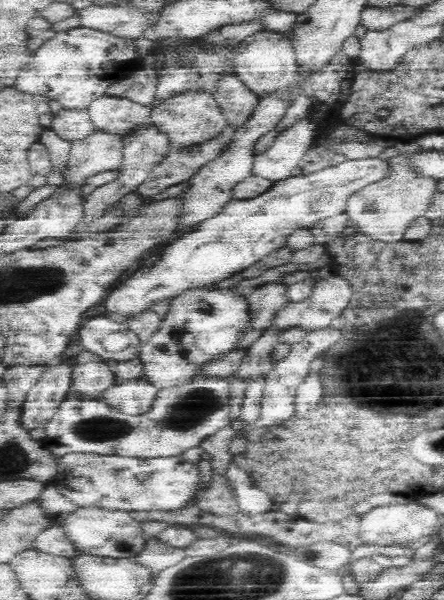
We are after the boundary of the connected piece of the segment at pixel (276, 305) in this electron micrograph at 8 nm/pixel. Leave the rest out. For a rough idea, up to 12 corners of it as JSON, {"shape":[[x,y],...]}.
{"shape":[[266,283],[249,296],[253,329],[250,347],[270,329],[290,301],[289,286]]}

